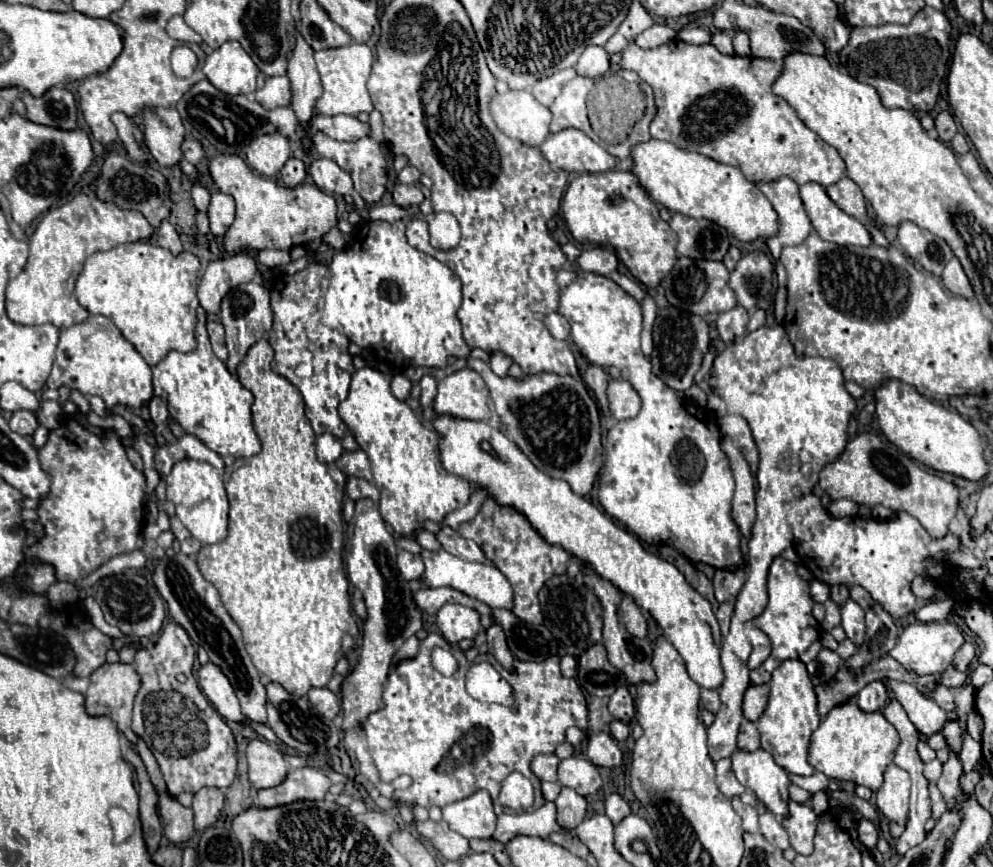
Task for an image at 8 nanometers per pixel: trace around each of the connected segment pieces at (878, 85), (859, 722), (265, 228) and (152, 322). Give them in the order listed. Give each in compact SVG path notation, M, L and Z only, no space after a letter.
M925 6L909 26L883 24L877 28L855 28L839 58L853 78L877 90L885 108L929 112L937 104L941 84L949 74L951 24L943 12Z
M849 700L849 704L833 708L833 712L829 712L829 716L825 716L819 728L813 732L809 764L815 770L823 772L827 778L863 784L875 792L883 784L883 772L891 764L897 746L897 730L893 728L893 724L887 722L883 710L861 712L855 700Z
M217 154L209 162L209 172L217 188L225 194L231 194L237 202L235 222L229 226L223 236L223 246L229 254L241 250L291 250L293 246L307 244L323 238L331 228L337 226L337 202L333 196L321 192L313 184L299 184L297 188L279 186L275 180L257 176L239 156Z
M143 240L121 244L89 256L75 284L75 296L91 314L113 320L149 366L161 362L171 350L191 352L197 346L197 282L200 261L191 252L173 256L169 250Z

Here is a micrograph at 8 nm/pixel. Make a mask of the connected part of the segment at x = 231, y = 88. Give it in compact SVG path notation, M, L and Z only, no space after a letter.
M229 40L215 48L203 64L207 80L225 94L251 94L257 84L257 64L241 48L237 40Z

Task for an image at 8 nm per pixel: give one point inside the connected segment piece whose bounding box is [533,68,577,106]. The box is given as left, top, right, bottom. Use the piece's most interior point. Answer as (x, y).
(547, 89)

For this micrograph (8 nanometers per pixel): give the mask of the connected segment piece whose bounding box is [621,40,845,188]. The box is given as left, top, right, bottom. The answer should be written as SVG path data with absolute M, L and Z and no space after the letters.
M671 40L653 50L643 50L637 44L629 44L629 48L623 52L621 66L635 70L655 92L657 116L651 122L651 138L655 140L671 142L681 150L709 156L721 164L731 164L751 182L771 182L781 176L789 176L797 184L817 182L827 188L829 184L837 184L837 180L841 180L845 174L845 162L841 160L839 152L809 130L799 120L797 112L793 112L793 108L781 100L781 96L773 94L773 84L783 72L783 62L751 56L743 58L737 54L725 56L713 44L693 46L683 40Z

